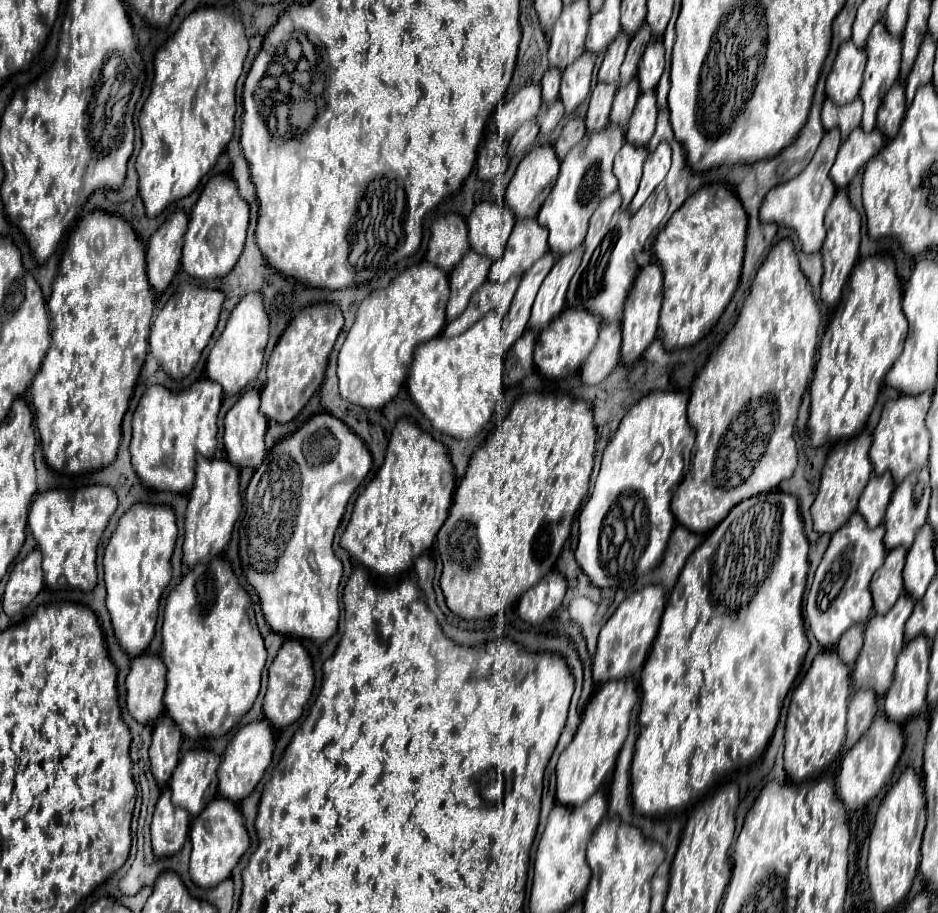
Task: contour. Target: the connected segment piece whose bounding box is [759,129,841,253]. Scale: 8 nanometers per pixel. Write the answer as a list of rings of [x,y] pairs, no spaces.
[[[831,129],[825,133],[819,149],[815,151],[813,159],[809,161],[809,165],[791,181],[785,181],[781,185],[777,185],[775,189],[771,189],[761,205],[759,211],[759,221],[761,223],[777,223],[777,225],[785,225],[787,229],[793,229],[801,241],[801,249],[805,253],[819,253],[821,245],[825,241],[825,211],[831,205],[833,197],[835,197],[835,185],[829,179],[829,169],[837,157],[837,151],[841,147],[841,133],[839,129]]]

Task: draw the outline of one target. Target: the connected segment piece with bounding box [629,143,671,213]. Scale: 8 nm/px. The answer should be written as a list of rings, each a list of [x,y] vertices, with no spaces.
[[[661,143],[653,153],[647,155],[645,169],[643,169],[643,179],[639,185],[639,191],[635,199],[629,205],[629,213],[637,213],[645,199],[655,191],[655,187],[665,179],[665,175],[671,169],[671,147],[669,143]]]

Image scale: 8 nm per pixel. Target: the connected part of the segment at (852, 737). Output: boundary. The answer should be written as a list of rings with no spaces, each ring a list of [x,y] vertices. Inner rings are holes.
[[[861,689],[851,695],[849,713],[847,713],[847,739],[843,743],[845,745],[843,753],[849,751],[865,735],[865,729],[869,729],[877,711],[879,711],[879,703],[875,691]]]

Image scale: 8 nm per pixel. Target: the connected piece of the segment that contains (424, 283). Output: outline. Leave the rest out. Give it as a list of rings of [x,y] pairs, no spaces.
[[[429,261],[409,267],[389,287],[373,291],[357,309],[357,319],[339,351],[339,395],[353,405],[379,409],[389,403],[405,383],[415,347],[439,337],[445,327],[449,275]]]

